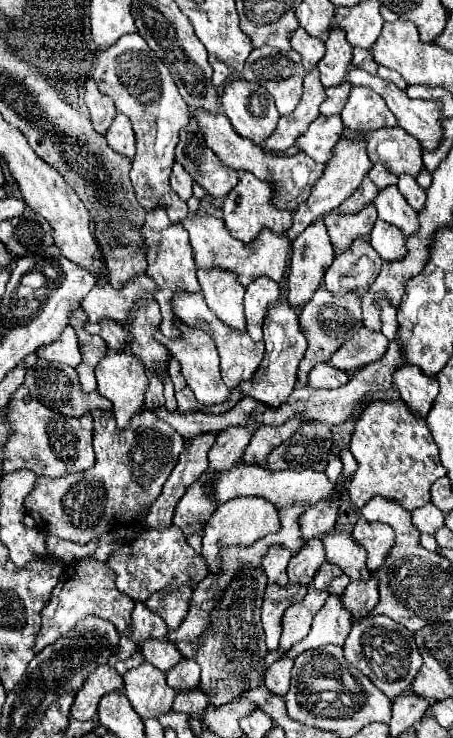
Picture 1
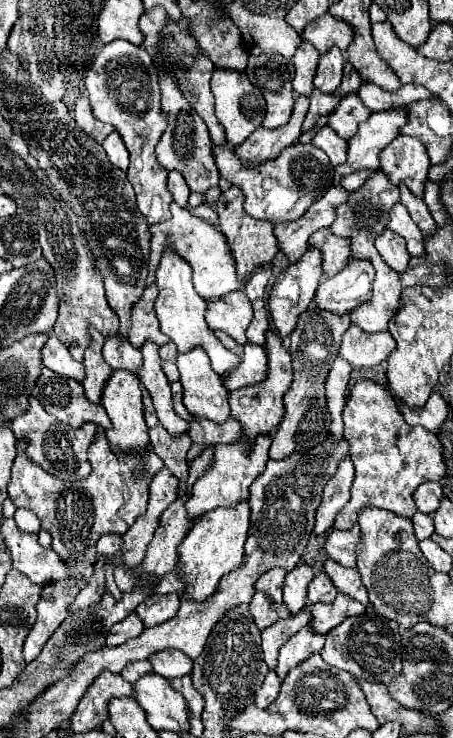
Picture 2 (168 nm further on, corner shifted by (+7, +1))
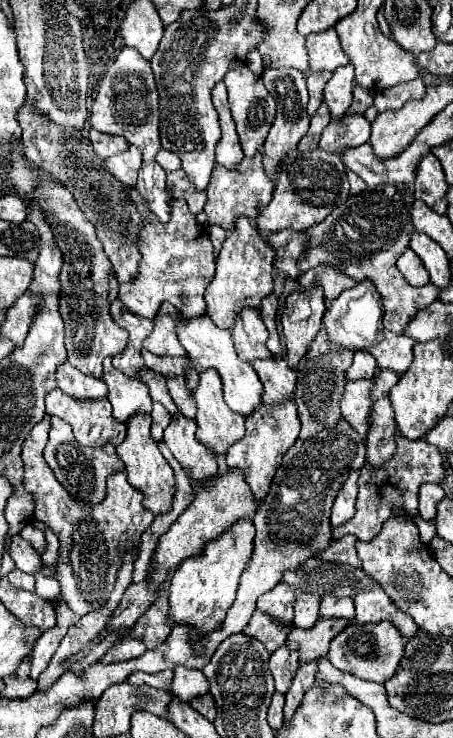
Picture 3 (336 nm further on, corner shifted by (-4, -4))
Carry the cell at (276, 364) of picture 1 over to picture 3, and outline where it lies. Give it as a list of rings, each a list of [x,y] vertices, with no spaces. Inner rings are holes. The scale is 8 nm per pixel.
[[[289,399],[285,403],[259,405],[259,409],[255,409],[255,413],[251,413],[251,417],[245,419],[245,427],[247,427],[247,431],[245,431],[243,439],[233,443],[231,449],[227,451],[227,465],[229,465],[229,469],[237,467],[243,471],[245,481],[249,483],[255,499],[261,501],[261,499],[265,499],[271,479],[275,477],[275,471],[281,465],[281,457],[299,437],[301,421],[297,417],[295,401]]]

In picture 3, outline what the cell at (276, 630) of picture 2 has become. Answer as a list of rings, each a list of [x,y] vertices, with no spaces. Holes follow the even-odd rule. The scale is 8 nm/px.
[[[281,645],[271,655],[269,667],[275,679],[275,689],[279,693],[287,693],[291,679],[295,675],[295,669],[299,667],[299,653],[295,653],[295,649],[287,649],[287,645]]]

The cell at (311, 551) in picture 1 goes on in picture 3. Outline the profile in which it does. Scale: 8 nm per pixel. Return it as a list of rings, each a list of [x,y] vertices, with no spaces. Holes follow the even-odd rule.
[[[301,593],[295,601],[295,617],[293,623],[295,627],[303,627],[309,629],[315,625],[315,621],[319,619],[319,597],[315,597],[315,593]]]

